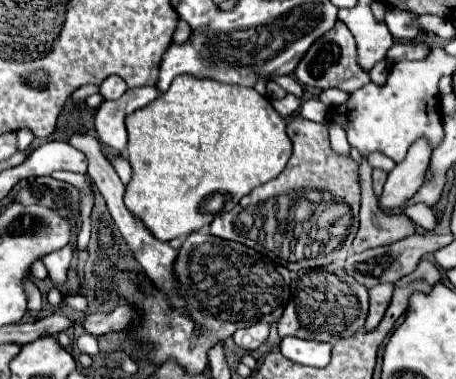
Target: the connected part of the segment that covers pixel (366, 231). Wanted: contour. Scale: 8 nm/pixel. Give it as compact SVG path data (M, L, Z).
M361 158L359 164L359 186L361 186L361 224L359 232L351 244L353 252L363 252L375 246L387 246L401 238L415 234L415 224L405 216L387 216L375 206L375 198L371 194L371 166L367 158Z

